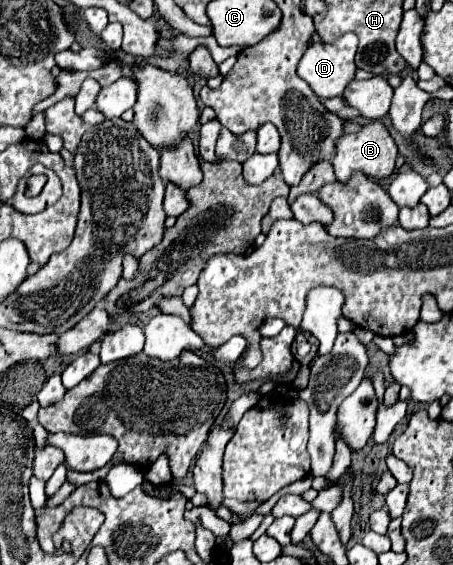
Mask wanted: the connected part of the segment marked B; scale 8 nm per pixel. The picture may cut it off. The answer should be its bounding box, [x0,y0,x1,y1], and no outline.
[332,121,396,181]

